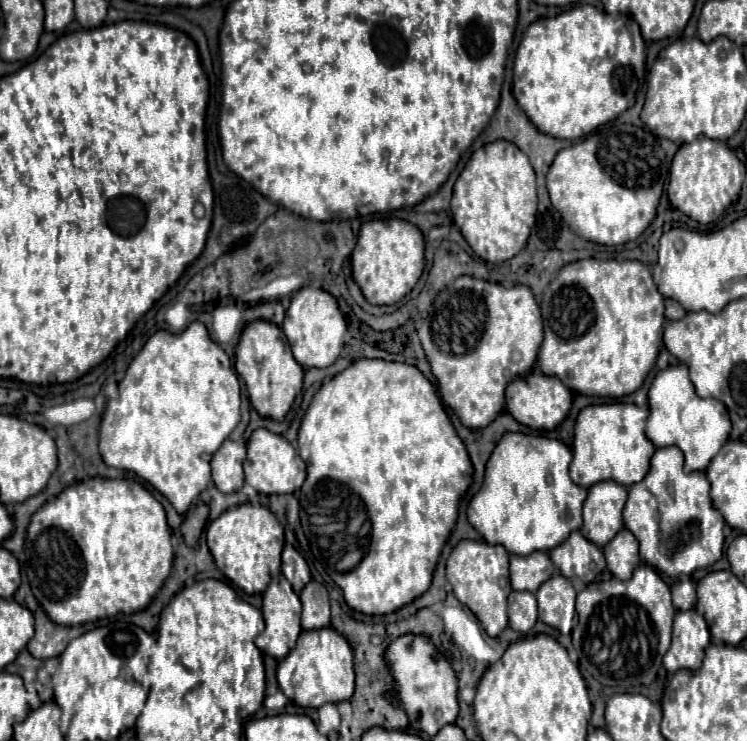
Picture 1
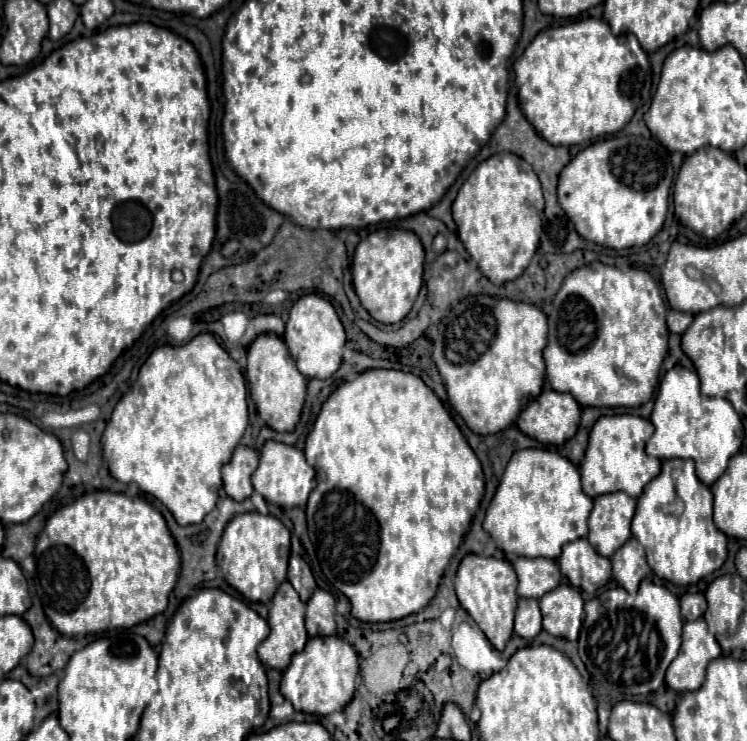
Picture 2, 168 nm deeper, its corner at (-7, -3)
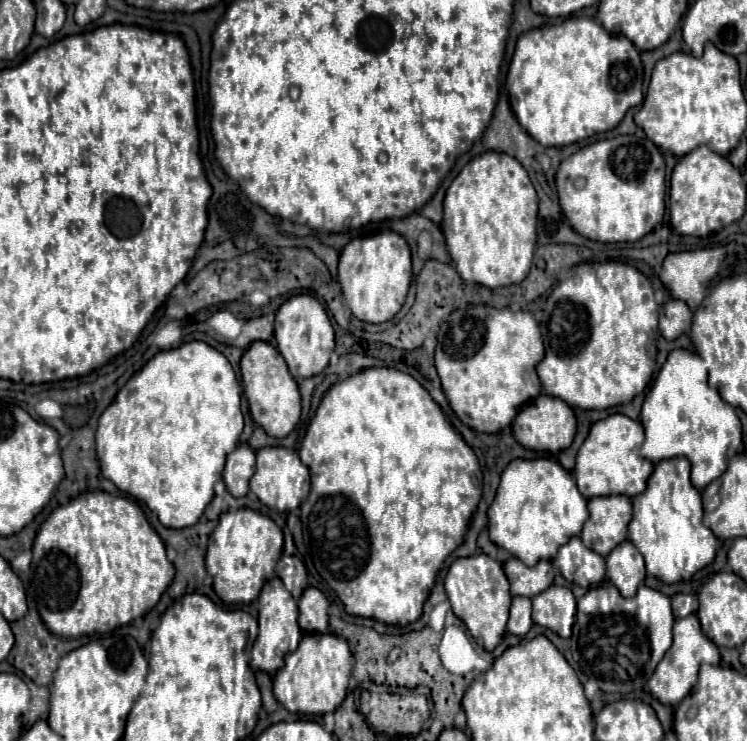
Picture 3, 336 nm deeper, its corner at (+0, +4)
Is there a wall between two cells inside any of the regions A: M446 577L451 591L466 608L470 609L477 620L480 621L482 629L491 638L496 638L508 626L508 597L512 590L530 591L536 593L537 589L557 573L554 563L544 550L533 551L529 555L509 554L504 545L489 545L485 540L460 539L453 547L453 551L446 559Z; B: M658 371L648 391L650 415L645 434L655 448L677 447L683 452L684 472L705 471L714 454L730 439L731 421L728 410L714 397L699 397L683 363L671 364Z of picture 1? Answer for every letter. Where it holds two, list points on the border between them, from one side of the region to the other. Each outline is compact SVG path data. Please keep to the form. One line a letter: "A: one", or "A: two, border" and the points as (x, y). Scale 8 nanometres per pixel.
A: two, border (510, 554), (509, 577), (512, 589)
B: one

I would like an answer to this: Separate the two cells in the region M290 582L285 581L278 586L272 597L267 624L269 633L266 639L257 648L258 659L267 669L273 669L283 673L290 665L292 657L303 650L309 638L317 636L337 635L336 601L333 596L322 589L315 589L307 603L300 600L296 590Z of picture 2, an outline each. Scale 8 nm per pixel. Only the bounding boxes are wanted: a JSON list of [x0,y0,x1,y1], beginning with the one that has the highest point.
[[257,581,309,673],[305,589,337,637]]

